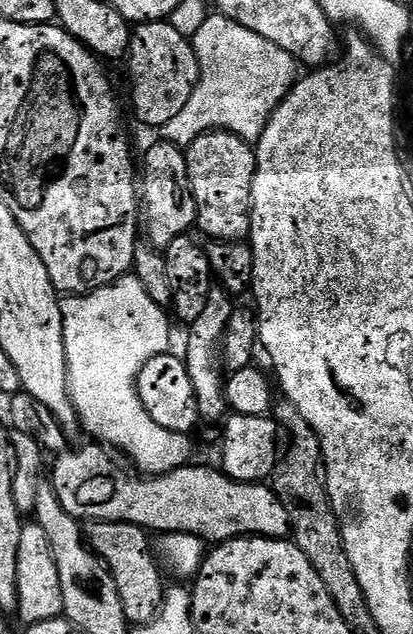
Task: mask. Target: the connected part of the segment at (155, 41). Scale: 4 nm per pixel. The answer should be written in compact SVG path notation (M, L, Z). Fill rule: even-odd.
M168 20L147 21L132 30L127 50L129 81L133 84L133 113L145 125L162 127L170 123L195 91L201 77L190 38L179 35Z

